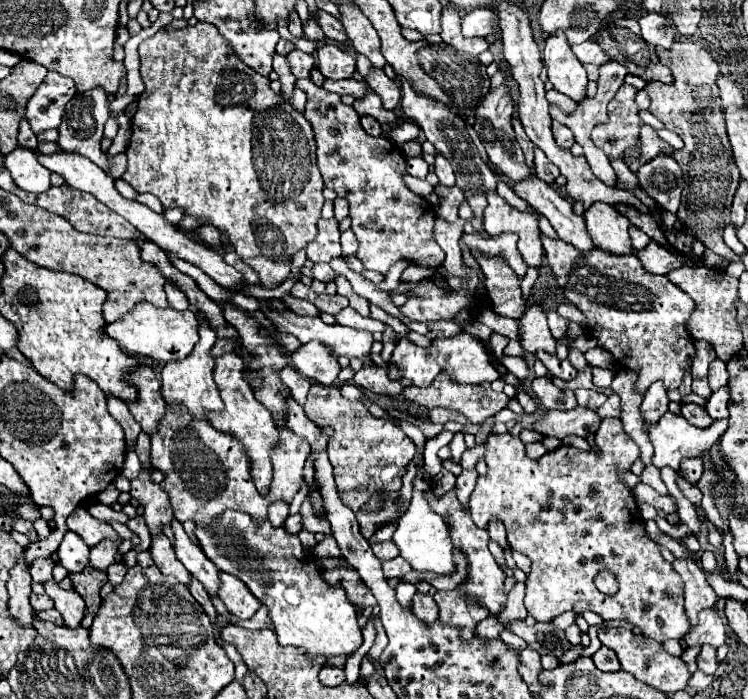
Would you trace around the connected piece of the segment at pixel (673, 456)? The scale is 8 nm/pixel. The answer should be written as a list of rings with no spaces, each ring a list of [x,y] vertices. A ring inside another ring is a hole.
[[[666,412],[660,422],[656,426],[648,426],[648,436],[650,442],[654,446],[654,466],[662,468],[662,466],[672,466],[674,470],[680,468],[682,458],[694,458],[694,456],[702,456],[702,452],[710,450],[722,436],[722,432],[726,432],[728,428],[728,420],[714,420],[710,426],[706,428],[698,428],[694,424],[690,424],[682,414],[674,414],[674,412]]]

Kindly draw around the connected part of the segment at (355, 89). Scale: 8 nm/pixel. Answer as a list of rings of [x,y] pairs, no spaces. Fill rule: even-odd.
[[[350,78],[350,80],[324,80],[322,88],[328,90],[328,92],[336,92],[340,96],[342,94],[352,94],[354,98],[362,98],[368,86],[364,82],[358,82],[358,80]]]

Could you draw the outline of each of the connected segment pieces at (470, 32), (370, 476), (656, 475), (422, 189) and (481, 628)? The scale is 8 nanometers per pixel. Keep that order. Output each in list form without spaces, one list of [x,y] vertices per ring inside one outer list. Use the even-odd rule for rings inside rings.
[[[476,8],[462,16],[462,34],[464,36],[490,36],[492,28],[492,10],[490,8]]]
[[[312,384],[308,392],[308,400],[304,404],[306,416],[314,420],[318,426],[330,426],[334,430],[334,436],[328,440],[328,458],[334,466],[334,478],[338,484],[338,492],[344,504],[348,504],[360,524],[360,532],[364,538],[370,538],[374,530],[390,520],[396,520],[400,516],[396,508],[398,490],[402,486],[400,478],[404,476],[406,464],[414,458],[416,446],[414,442],[390,420],[374,418],[362,402],[346,400],[338,386],[324,386],[324,384]],[[376,492],[386,492],[386,502],[378,512],[364,512],[362,504]]]
[[[646,466],[644,472],[640,474],[640,480],[642,480],[644,484],[652,486],[658,494],[668,494],[666,484],[662,482],[662,478],[660,478],[660,470],[658,470],[658,468],[654,468],[654,466]]]
[[[404,176],[404,178],[406,178],[406,186],[408,186],[412,192],[420,194],[420,196],[428,196],[428,194],[432,194],[432,190],[434,190],[434,186],[430,186],[426,180],[418,180],[418,178],[412,178],[412,176]]]
[[[490,614],[488,618],[484,618],[478,626],[476,626],[476,632],[478,636],[482,636],[482,640],[490,640],[490,638],[500,638],[500,632],[504,630],[504,626],[496,620],[494,614]]]

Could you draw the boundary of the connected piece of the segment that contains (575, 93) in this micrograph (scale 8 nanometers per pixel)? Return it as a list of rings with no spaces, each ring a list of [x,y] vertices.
[[[558,32],[546,40],[542,58],[548,68],[548,80],[554,88],[580,104],[586,98],[588,78],[584,66],[572,54],[564,32]]]

